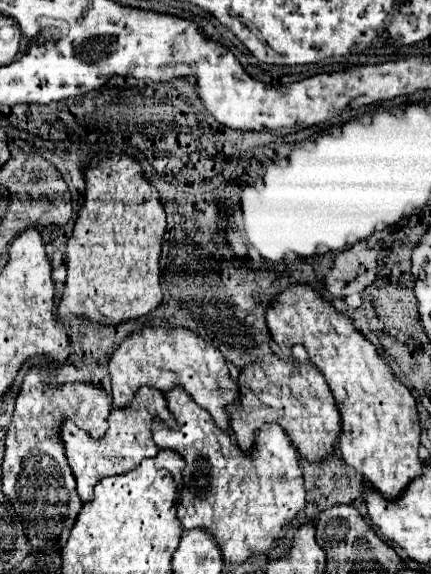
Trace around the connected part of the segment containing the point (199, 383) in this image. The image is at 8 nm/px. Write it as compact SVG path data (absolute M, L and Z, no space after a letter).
M180 326L134 330L114 350L108 368L112 376L114 406L126 406L142 384L158 388L160 392L166 392L174 386L182 386L198 406L212 414L212 418L222 430L230 430L230 420L224 406L236 400L238 386L228 374L226 360L220 350L210 346L208 340L198 338L196 332Z

